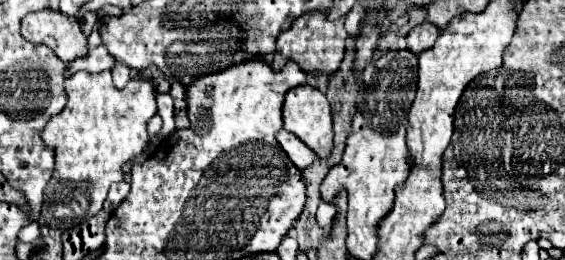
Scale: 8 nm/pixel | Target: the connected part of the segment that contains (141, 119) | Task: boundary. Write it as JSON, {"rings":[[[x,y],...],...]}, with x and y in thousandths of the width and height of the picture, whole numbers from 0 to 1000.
{"rings":[[[196,269],[175,277],[175,285],[158,285],[158,277],[136,277],[115,308],[115,354],[119,354],[119,400],[108,438],[94,446],[80,500],[76,500],[76,538],[83,562],[97,569],[97,654],[94,685],[87,692],[87,715],[80,723],[80,792],[87,800],[83,823],[73,823],[73,862],[97,869],[104,885],[129,877],[154,838],[168,831],[186,762],[189,731],[200,700],[218,692],[218,654],[214,638],[228,623],[235,600],[250,592],[253,569],[264,546],[260,515],[260,469],[274,446],[274,331],[267,300],[253,308],[228,308],[221,338],[205,338],[200,319]]]}

